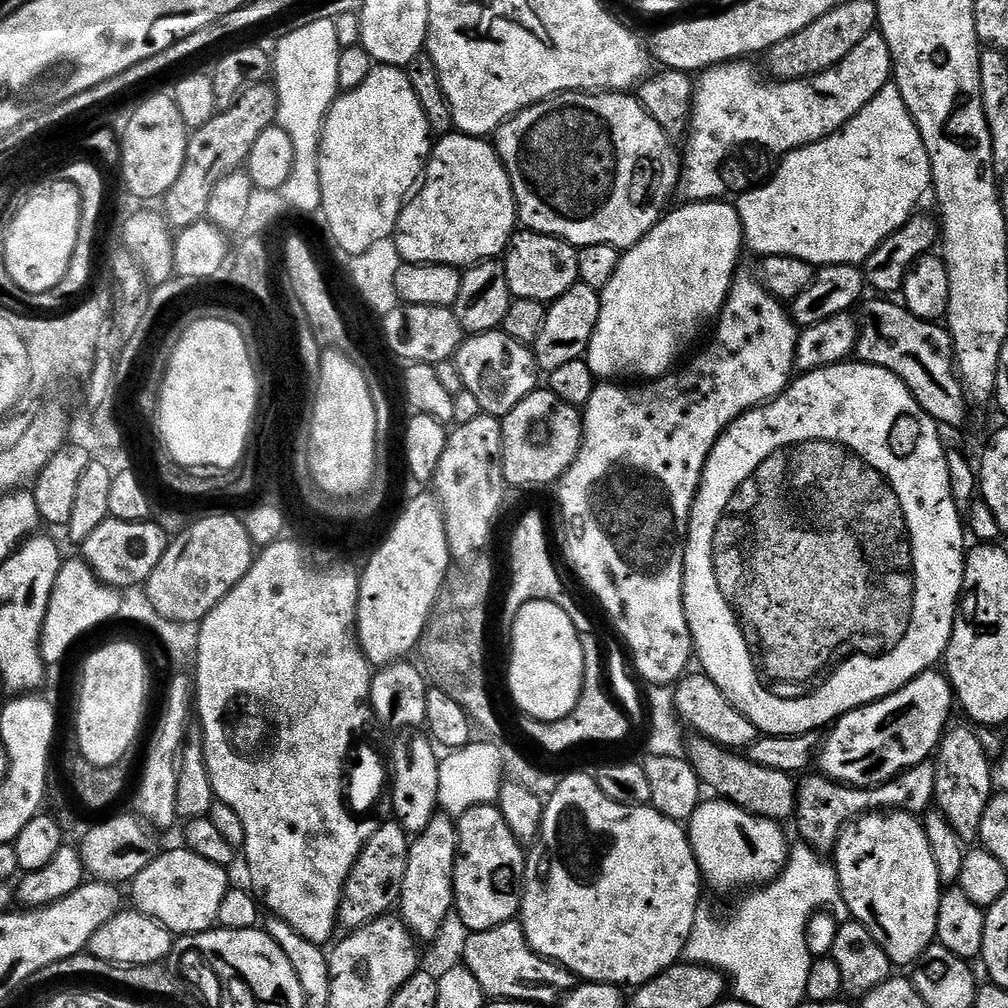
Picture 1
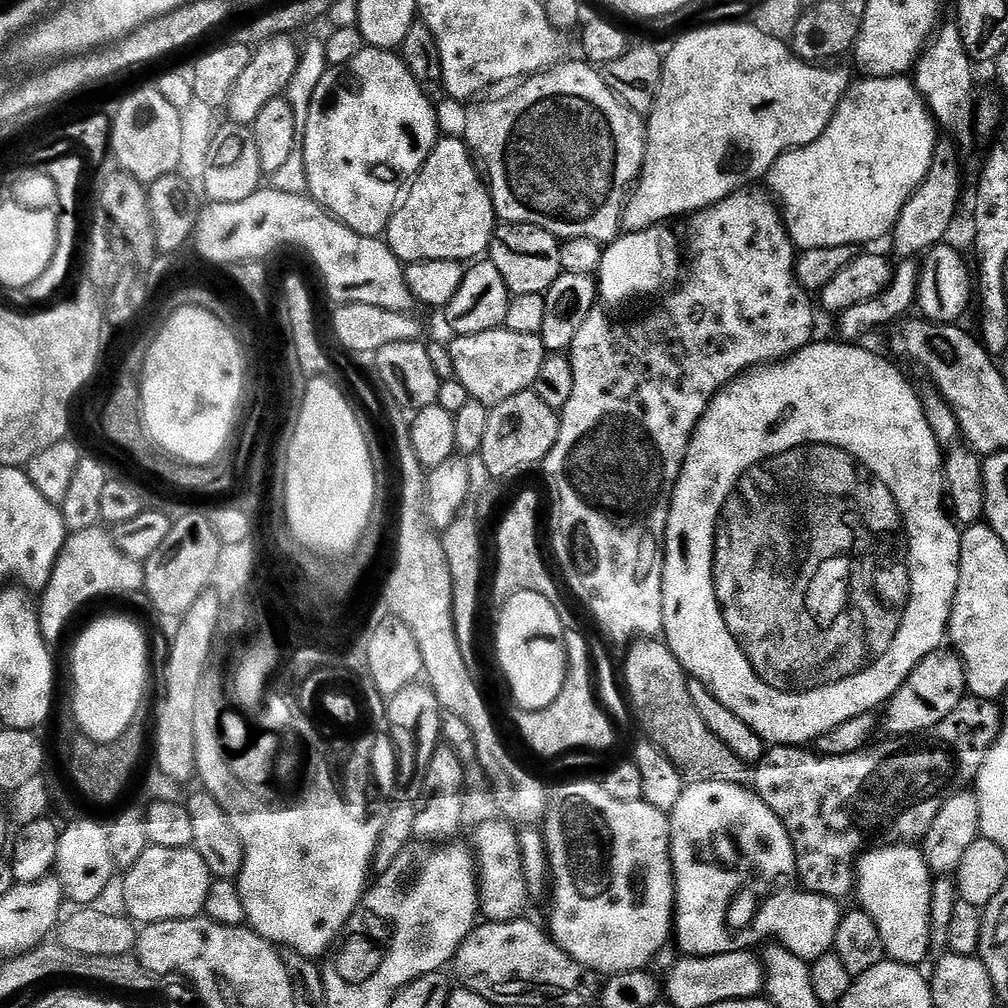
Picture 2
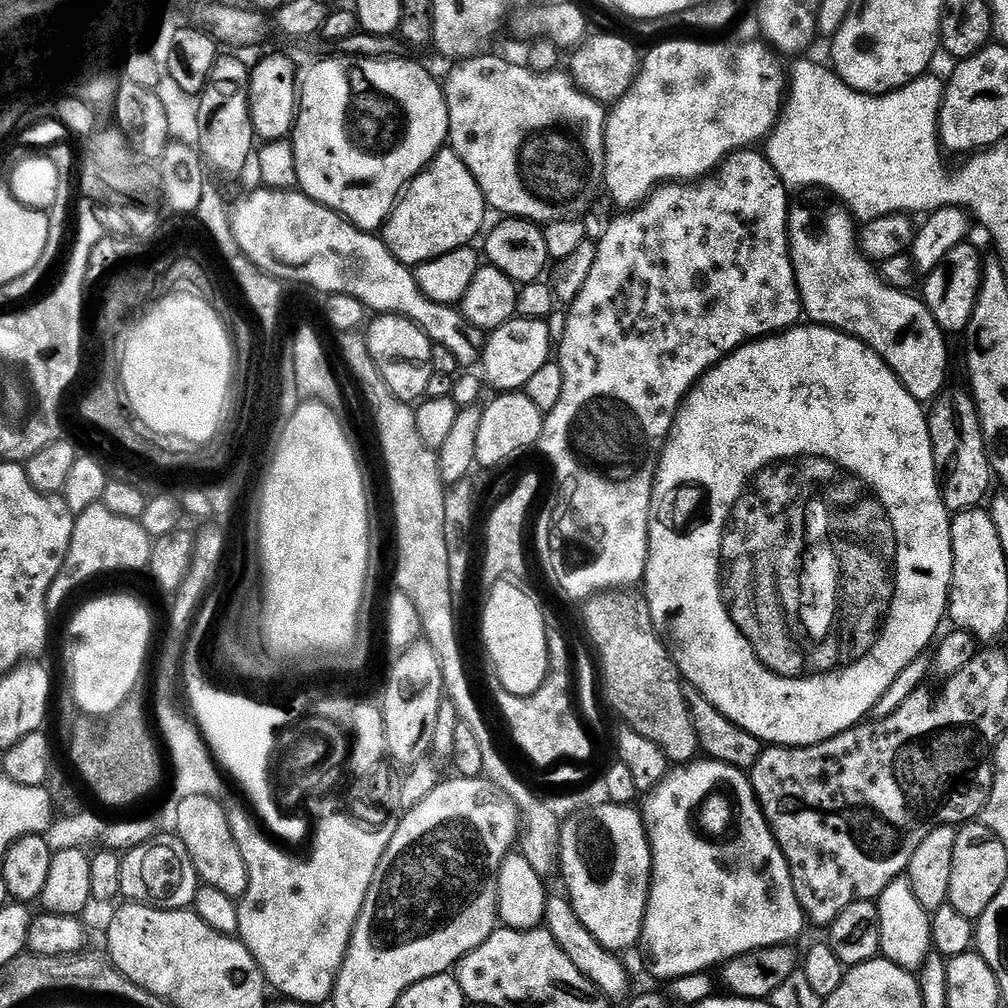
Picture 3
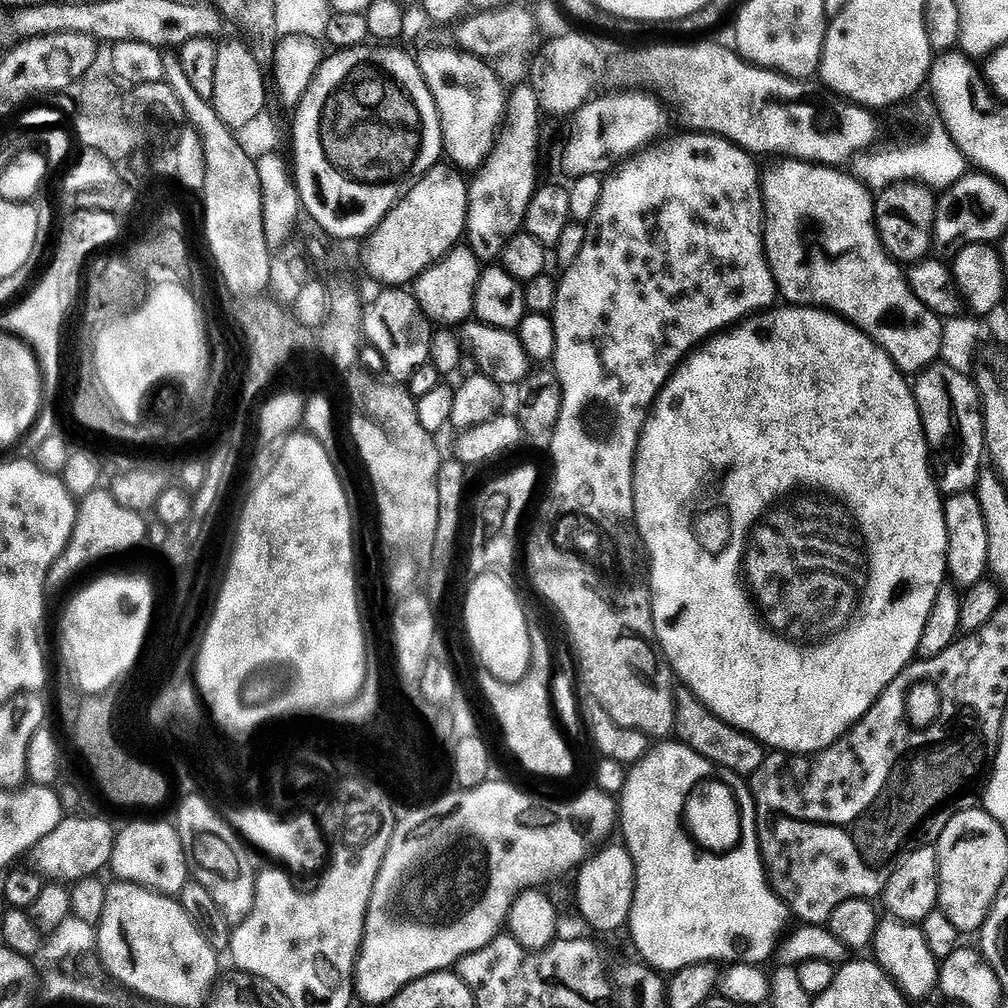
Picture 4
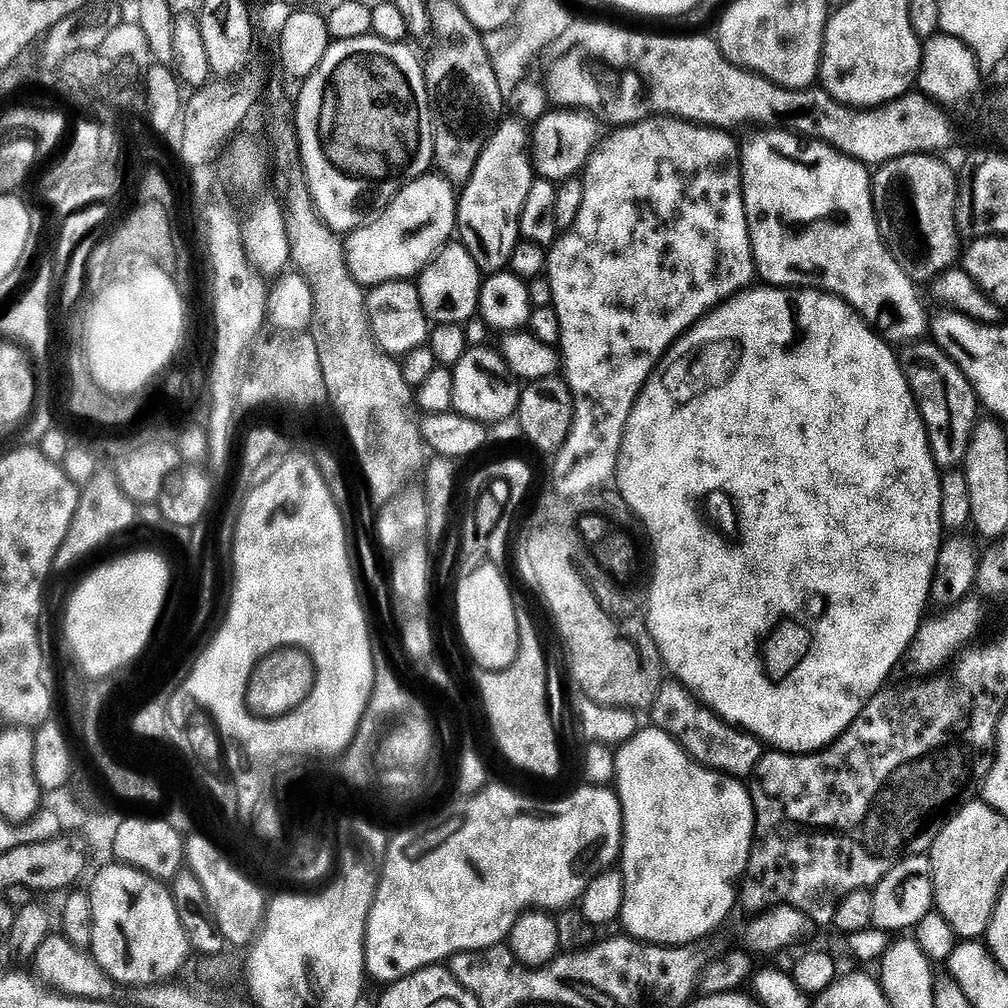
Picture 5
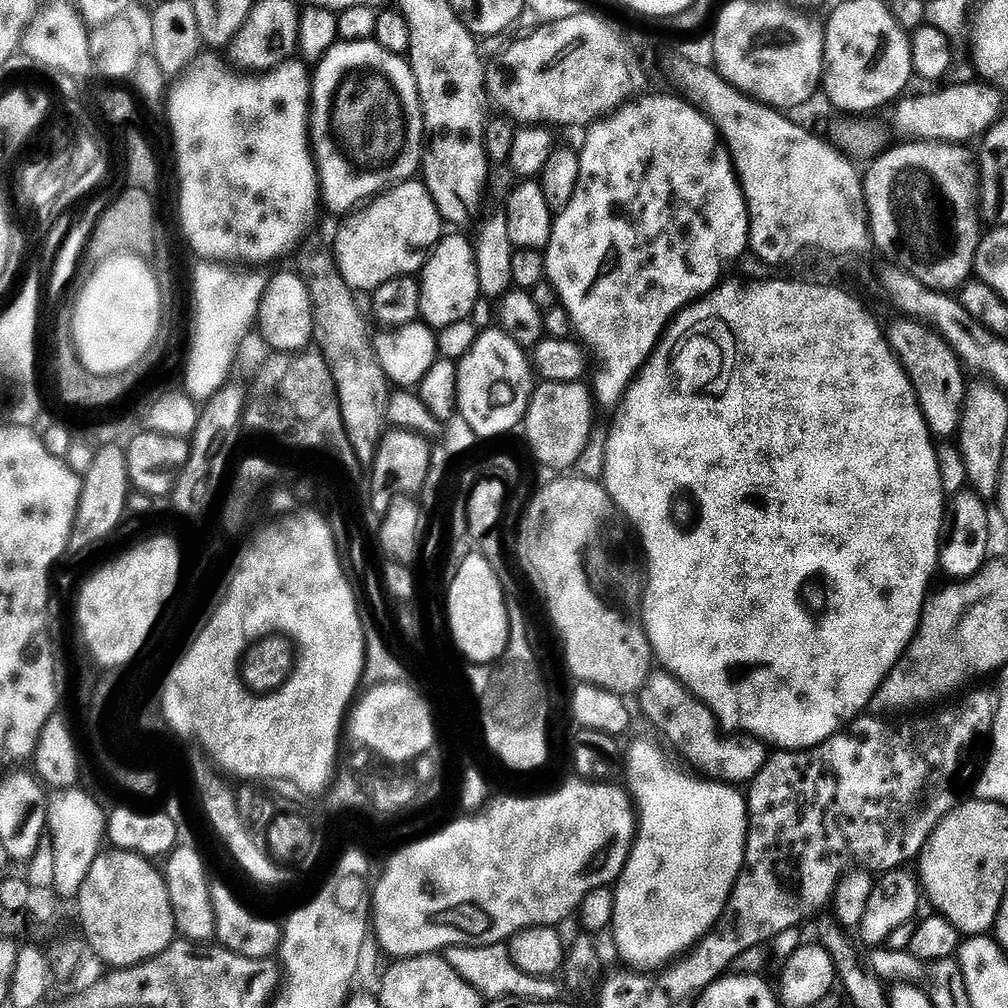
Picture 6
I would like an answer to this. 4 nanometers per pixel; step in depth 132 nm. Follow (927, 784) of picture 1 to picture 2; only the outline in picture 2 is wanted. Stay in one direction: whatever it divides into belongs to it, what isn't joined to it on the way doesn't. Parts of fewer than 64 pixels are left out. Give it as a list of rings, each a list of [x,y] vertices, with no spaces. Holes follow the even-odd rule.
[[[965,698],[950,715],[942,718],[942,722],[927,728],[925,732],[888,738],[885,739],[885,744],[873,743],[861,751],[845,756],[822,756],[804,746],[769,747],[754,768],[754,788],[760,796],[768,796],[768,772],[832,772],[832,776],[828,776],[824,784],[816,780],[816,784],[808,788],[808,792],[800,792],[800,796],[792,800],[792,812],[788,812],[788,825],[784,827],[792,838],[792,849],[796,855],[796,875],[803,891],[817,892],[819,896],[828,896],[837,902],[843,901],[843,896],[853,895],[856,886],[856,863],[869,846],[923,841],[930,826],[934,826],[934,818],[930,814],[932,810],[928,810],[926,804],[906,810],[906,786],[922,786],[922,770],[940,768],[940,764],[944,766],[946,762],[960,762],[972,766],[978,764],[978,770],[974,770],[974,774],[979,774],[982,762],[986,762],[988,747],[1000,737],[1000,706],[990,700]]]

